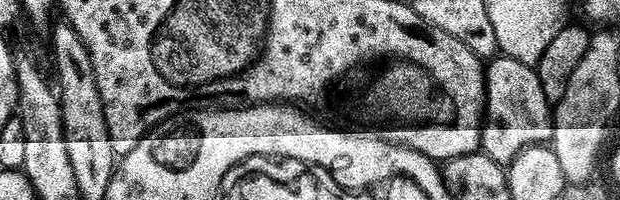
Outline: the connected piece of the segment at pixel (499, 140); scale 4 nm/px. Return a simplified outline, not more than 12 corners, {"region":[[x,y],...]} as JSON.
{"region":[[489,58],[481,152],[509,166],[552,137],[538,70]]}

